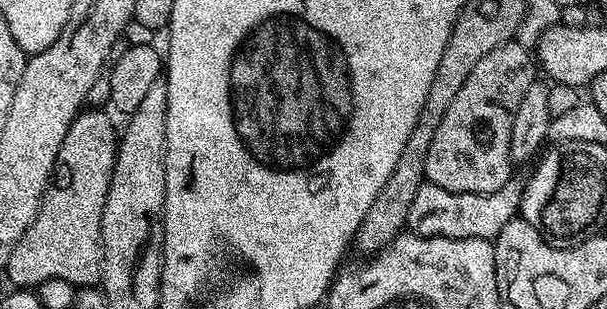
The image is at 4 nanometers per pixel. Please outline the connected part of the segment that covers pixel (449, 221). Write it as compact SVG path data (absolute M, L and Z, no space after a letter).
M511 179L507 185L500 187L500 191L491 193L457 193L423 183L410 204L406 220L409 232L421 237L490 241L498 237L500 231L504 231L504 227L508 227L508 223L519 216L523 188L523 182L518 182L518 179Z

